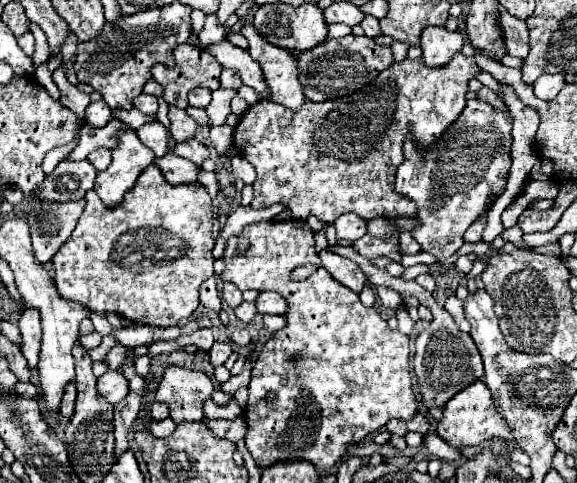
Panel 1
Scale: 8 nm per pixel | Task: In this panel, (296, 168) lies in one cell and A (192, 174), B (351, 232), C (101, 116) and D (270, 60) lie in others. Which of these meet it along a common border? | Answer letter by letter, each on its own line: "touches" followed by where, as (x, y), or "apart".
A: apart
B: touches (352, 213)
C: apart
D: touches (284, 105)

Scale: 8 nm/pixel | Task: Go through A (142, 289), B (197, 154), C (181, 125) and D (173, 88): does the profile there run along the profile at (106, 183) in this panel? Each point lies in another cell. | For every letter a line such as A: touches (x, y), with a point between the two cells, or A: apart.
A: touches (124, 194)
B: apart
C: apart
D: apart

